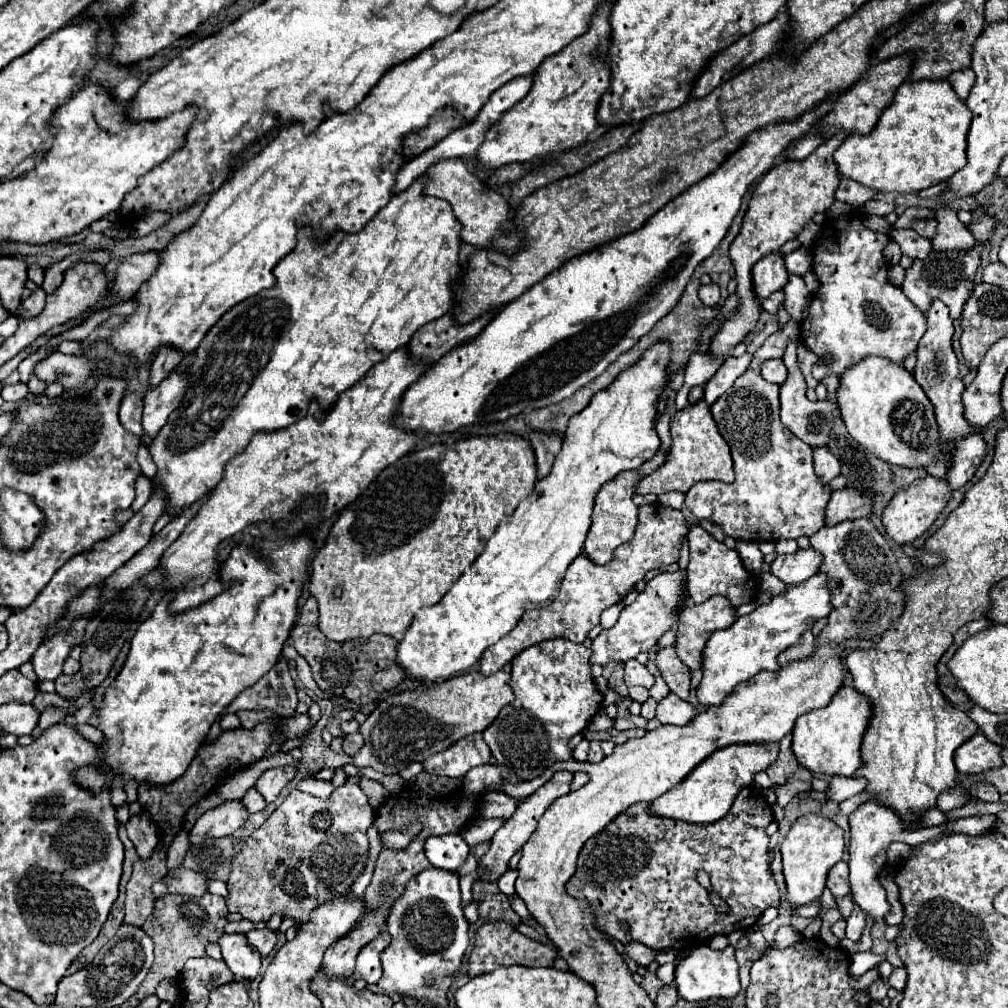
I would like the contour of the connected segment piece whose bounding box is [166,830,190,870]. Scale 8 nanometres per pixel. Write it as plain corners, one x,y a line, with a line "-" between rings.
180,830
180,832
174,836
174,840
172,840
170,848
168,848
168,854
166,854
166,856
168,856
168,868
170,868
170,870
180,866
184,854
186,854
186,850
188,850
188,846
190,846
188,832
186,832
186,830

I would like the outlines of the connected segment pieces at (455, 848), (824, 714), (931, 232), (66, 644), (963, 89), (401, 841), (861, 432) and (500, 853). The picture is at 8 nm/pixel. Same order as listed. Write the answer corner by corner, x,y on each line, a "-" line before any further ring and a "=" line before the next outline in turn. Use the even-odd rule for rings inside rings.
446,834
446,836
430,836
424,844
426,858
432,866
456,872
470,852
468,844
460,834
=
842,686
826,708
800,716
792,730
792,752
796,754
798,762
816,774
852,776
862,766
860,742
872,714
868,706
870,704
866,698
852,686
=
916,220
912,224
912,230
916,230
920,236
932,240
936,236
936,220
=
74,628
70,634
56,634
48,642
40,644
32,658
32,666
38,674
38,680
54,680
62,674
62,664
68,658
70,648
78,644
76,636
82,636
82,630
=
958,70
958,72
952,72
950,78
948,78
950,86
954,88
954,92
958,94
960,100
966,100
968,94
970,94
970,88
974,84
974,72
972,70
=
420,824
408,826
404,830
390,830
388,834
382,834
382,844
388,848
404,848
416,834
420,834
=
880,356
864,358
840,378
838,406
848,434
890,466
924,470
936,462
940,454
940,426
934,418
934,406
904,366
894,366
=
556,772
544,786
540,786
534,794
530,794
524,802
518,804
516,814
514,814
510,820
506,820
504,826
494,834
488,852
486,852
486,854
482,856
482,860
480,860
480,866
490,868
490,872
488,872
486,876
482,876
482,880
498,880
498,878
506,872
508,860
514,856
514,852
518,852
518,850
528,842
528,838
530,838
532,832
536,830
538,818
544,814
544,810
546,810
556,798
560,798
560,796
564,796
564,794
570,792
570,782
572,782
572,774
568,774
568,772

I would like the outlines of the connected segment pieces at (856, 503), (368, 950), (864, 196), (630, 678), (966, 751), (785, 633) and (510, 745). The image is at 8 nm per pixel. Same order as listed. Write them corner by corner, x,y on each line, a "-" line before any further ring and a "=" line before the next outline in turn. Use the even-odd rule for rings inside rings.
844,488
832,492
832,498
826,506
826,526
840,524
844,520
854,520
854,518
864,518
872,512
872,500
858,494
856,490
=
382,930
378,934
378,938
374,938
370,944
366,944
356,960
356,970
354,976
356,978
364,978
368,984
376,984
382,976
382,962
380,962
380,954
386,950
390,942
390,934
386,930
=
842,178
840,184
838,184
838,188
836,188
836,200
846,202
850,206
860,206
860,204
868,202
874,196
876,196
874,190
868,190
868,188
860,186
858,182
848,180
848,178
=
628,660
624,666
624,682
626,686
644,686
644,688
652,688
654,684
654,676
648,672
646,666
642,666
638,660
=
976,734
968,742
964,742
956,750
954,762
958,772
962,774
978,774
992,768
1000,768
1004,764
1002,748
982,734
=
818,572
808,582
786,586
786,590
772,596
768,604
760,604
754,612
736,618
728,630
716,630
704,648
704,678
698,686
698,700
704,706
718,706
740,682
750,680
762,670
778,670
778,654
788,646
794,646
817,620
830,614
830,600
832,592
828,588
828,576
=
568,638
544,640
540,644
534,644
532,648
526,648
514,656
510,686
516,696
514,702
504,706
496,720
482,734
500,766
508,768
520,780
534,780
554,762
566,762
572,758
570,738
582,732
588,720
600,710
602,694
596,690
590,674
590,650
582,644
570,642

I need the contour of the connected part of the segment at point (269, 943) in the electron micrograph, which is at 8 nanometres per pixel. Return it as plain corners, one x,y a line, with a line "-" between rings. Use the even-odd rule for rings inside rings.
254,928
246,934
246,938
262,956
268,956
272,952
272,948
276,946
276,932
272,932
268,928

